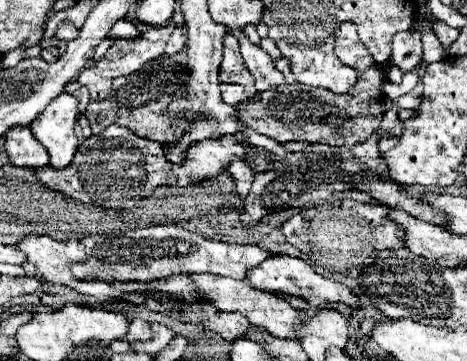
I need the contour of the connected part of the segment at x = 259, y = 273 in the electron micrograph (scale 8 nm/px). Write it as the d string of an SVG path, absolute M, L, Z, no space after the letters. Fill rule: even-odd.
M271 253L265 263L261 263L261 267L253 267L253 271L249 271L247 281L261 291L269 291L269 293L287 293L287 295L295 295L295 297L303 297L307 301L311 301L311 307L321 307L327 301L341 301L347 303L351 307L357 307L357 297L349 291L347 285L331 281L319 273L313 271L311 265L307 265L303 259L297 257L289 257L289 255L279 255L279 253Z

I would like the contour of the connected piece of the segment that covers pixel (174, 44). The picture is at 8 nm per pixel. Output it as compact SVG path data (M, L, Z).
M175 27L171 39L169 39L167 45L165 45L165 55L175 55L175 53L179 53L179 51L185 47L185 43L187 43L187 33L185 33L185 29Z

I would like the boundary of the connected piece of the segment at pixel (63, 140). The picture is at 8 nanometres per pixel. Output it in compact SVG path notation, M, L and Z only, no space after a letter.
M69 93L57 95L49 107L29 125L35 139L47 149L55 169L63 169L71 163L75 151L77 151L77 137L73 133L75 121L77 121L77 103L79 99Z

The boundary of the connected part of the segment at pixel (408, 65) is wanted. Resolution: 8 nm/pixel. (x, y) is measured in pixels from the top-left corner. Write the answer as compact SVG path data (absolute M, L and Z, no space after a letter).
M409 29L409 31L401 31L393 37L393 63L401 67L401 71L409 71L413 69L417 63L421 61L421 35L417 29Z

